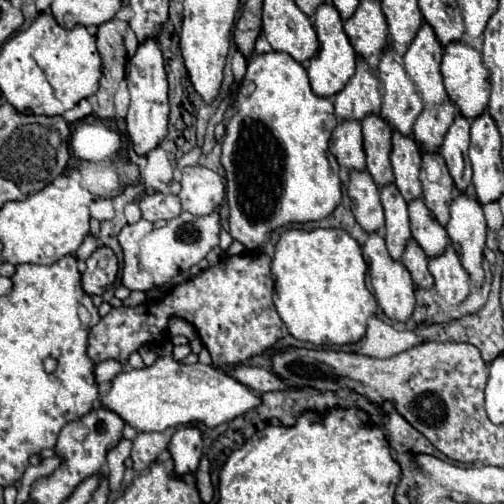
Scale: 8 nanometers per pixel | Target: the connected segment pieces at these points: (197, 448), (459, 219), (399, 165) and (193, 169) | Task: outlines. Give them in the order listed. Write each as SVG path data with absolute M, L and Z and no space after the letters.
M184 426L180 428L170 444L168 450L174 458L174 470L176 474L188 474L188 472L196 472L200 458L202 458L202 450L204 450L204 442L202 442L202 432L196 426Z
M456 192L450 204L446 232L474 286L480 286L484 280L482 250L486 244L486 230L482 204L470 198L468 192Z
M394 132L392 136L392 168L394 168L394 184L406 202L418 198L422 194L422 186L418 180L420 174L420 144L412 136L404 136Z
M186 166L182 170L182 210L206 216L214 212L224 198L224 186L220 182L220 176L204 166Z

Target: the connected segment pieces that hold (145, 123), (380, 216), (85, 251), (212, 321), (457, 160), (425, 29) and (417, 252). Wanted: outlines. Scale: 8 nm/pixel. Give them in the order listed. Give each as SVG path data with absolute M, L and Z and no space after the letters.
M146 40L138 46L138 52L132 60L128 60L128 92L130 92L130 108L126 116L126 130L132 140L134 152L146 156L154 150L168 134L168 82L164 72L164 58L156 40Z
M368 170L350 172L348 196L352 200L352 214L356 222L370 234L384 226L384 210L380 204L380 192Z
M88 234L88 236L86 236L86 240L82 242L80 250L77 250L76 256L78 256L78 259L80 260L86 260L86 258L89 258L97 247L97 239L94 238L92 234Z
M254 250L254 252L244 252L240 256L224 256L212 268L200 272L198 276L194 276L182 284L178 284L176 288L166 292L160 300L148 302L148 306L144 302L136 308L126 308L126 306L112 308L112 312L108 316L104 316L94 328L90 328L88 356L94 362L114 358L114 360L126 364L128 356L132 352L136 352L140 346L160 344L162 334L166 332L166 326L168 326L168 318L178 316L178 318L184 318L186 322L190 322L198 330L198 336L200 336L202 344L208 348L208 352L212 356L212 364L216 368L240 364L254 354L262 354L264 350L274 346L274 342L282 336L282 320L280 320L280 316L272 304L272 290L274 290L274 282L270 278L270 256L266 252Z
M458 114L440 146L440 154L444 156L446 166L458 190L466 190L472 182L472 166L468 158L468 148L470 148L470 120Z
M422 24L416 38L402 56L406 74L414 80L424 104L434 106L446 98L442 72L440 72L442 44L438 42L430 24Z
M414 238L408 240L406 250L402 254L402 262L408 268L408 272L412 274L412 280L416 286L420 286L420 288L432 288L434 286L432 274L428 272L428 258Z

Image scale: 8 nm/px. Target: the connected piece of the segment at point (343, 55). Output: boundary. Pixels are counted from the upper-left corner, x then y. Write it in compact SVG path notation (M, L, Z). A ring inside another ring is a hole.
M324 2L316 14L314 14L314 28L316 28L316 34L318 34L318 42L320 42L320 48L316 52L314 58L310 58L308 62L308 76L310 76L310 86L314 90L314 94L318 96L334 96L338 94L344 84L350 80L350 76L354 74L354 66L356 66L356 52L344 32L344 26L342 26L342 18L340 14L336 12L334 4L328 4Z

